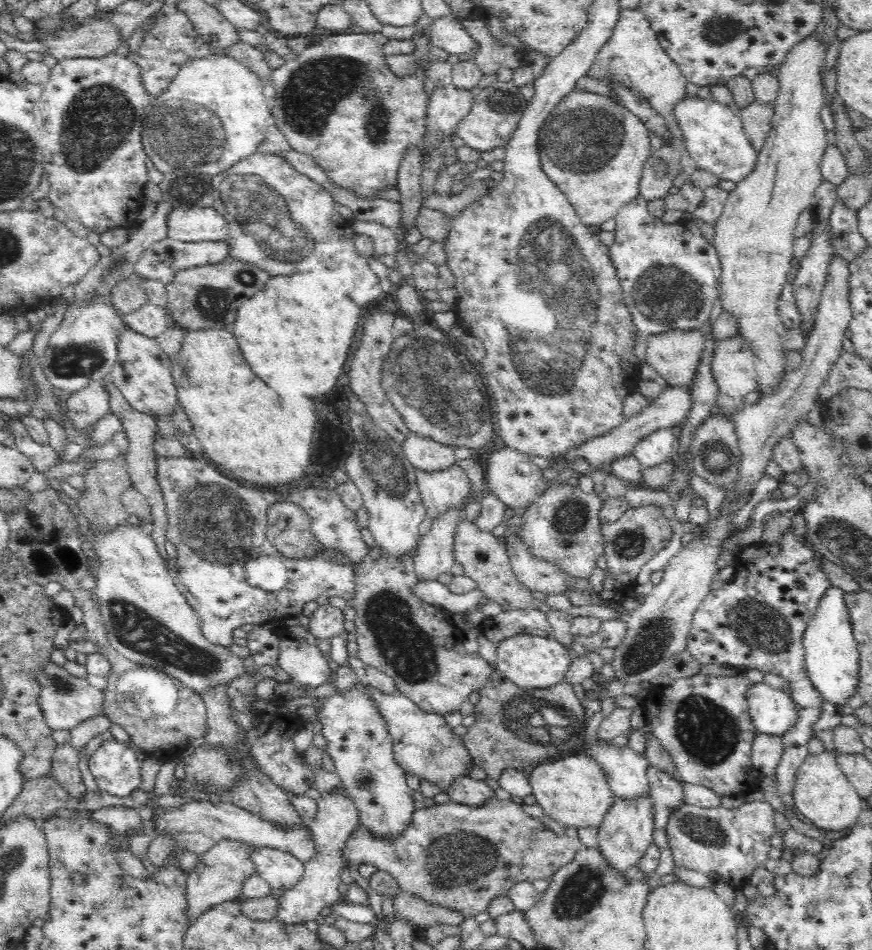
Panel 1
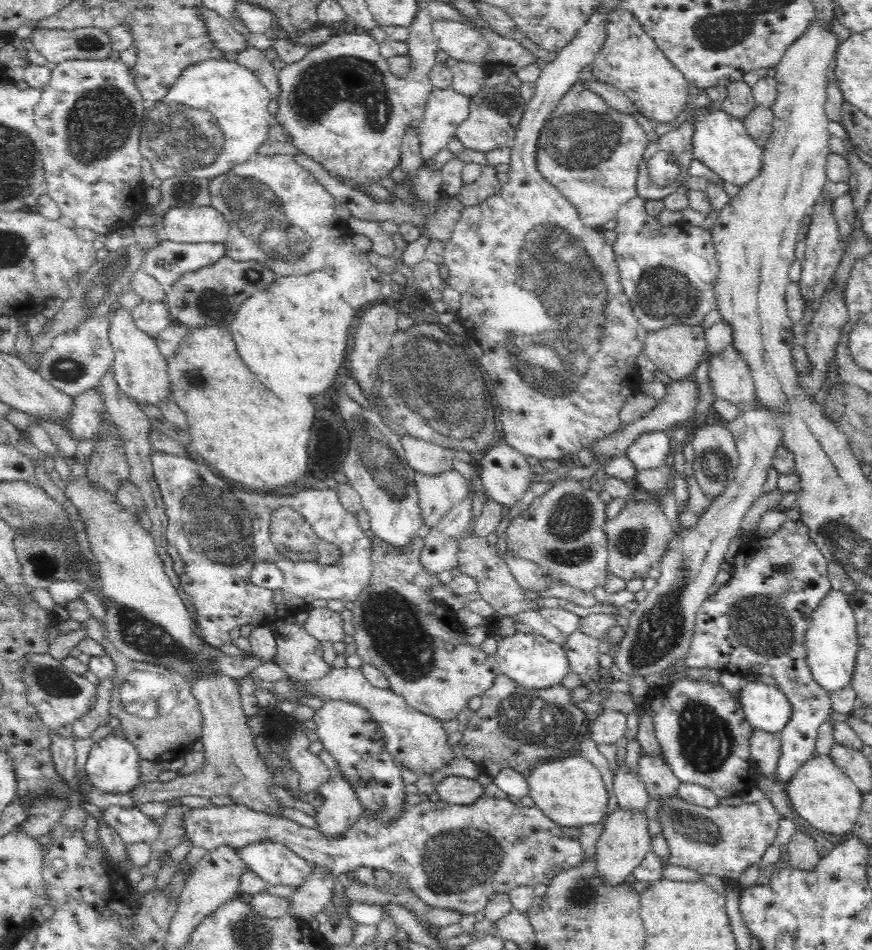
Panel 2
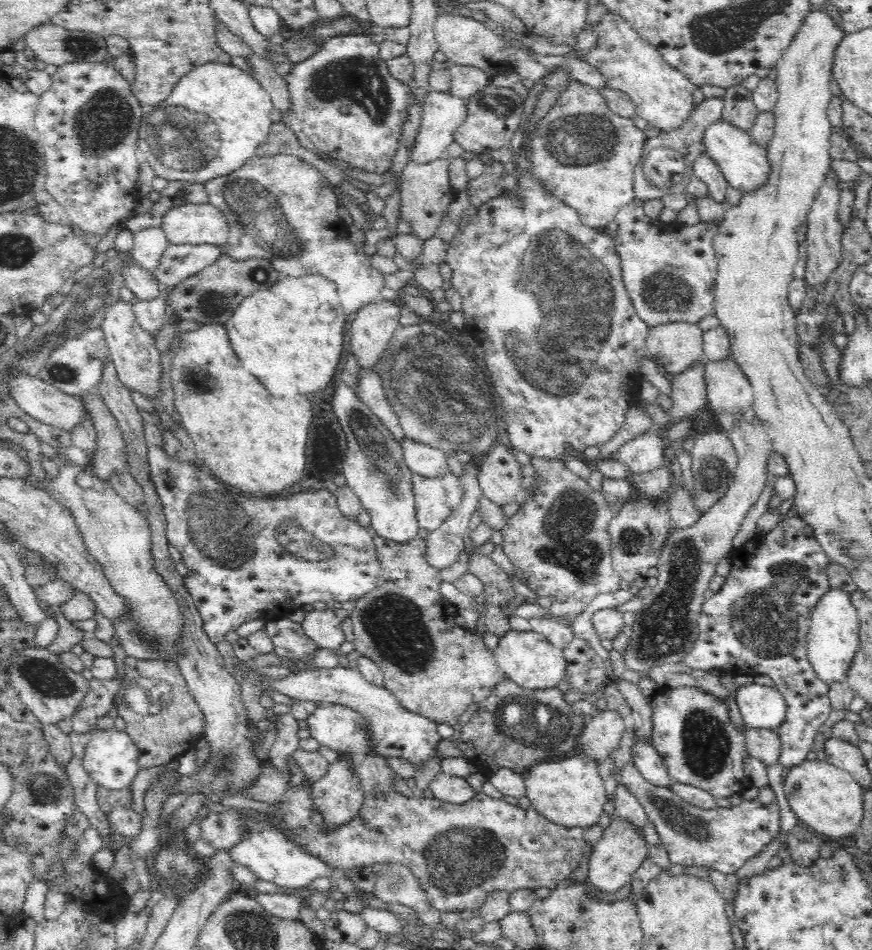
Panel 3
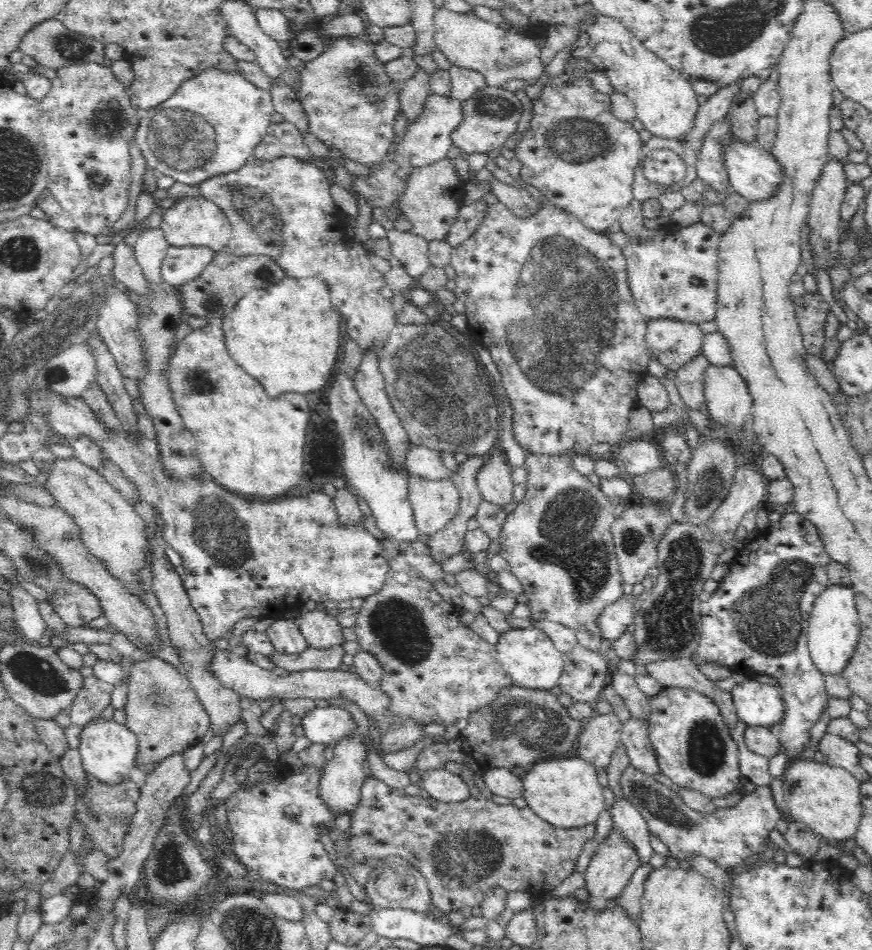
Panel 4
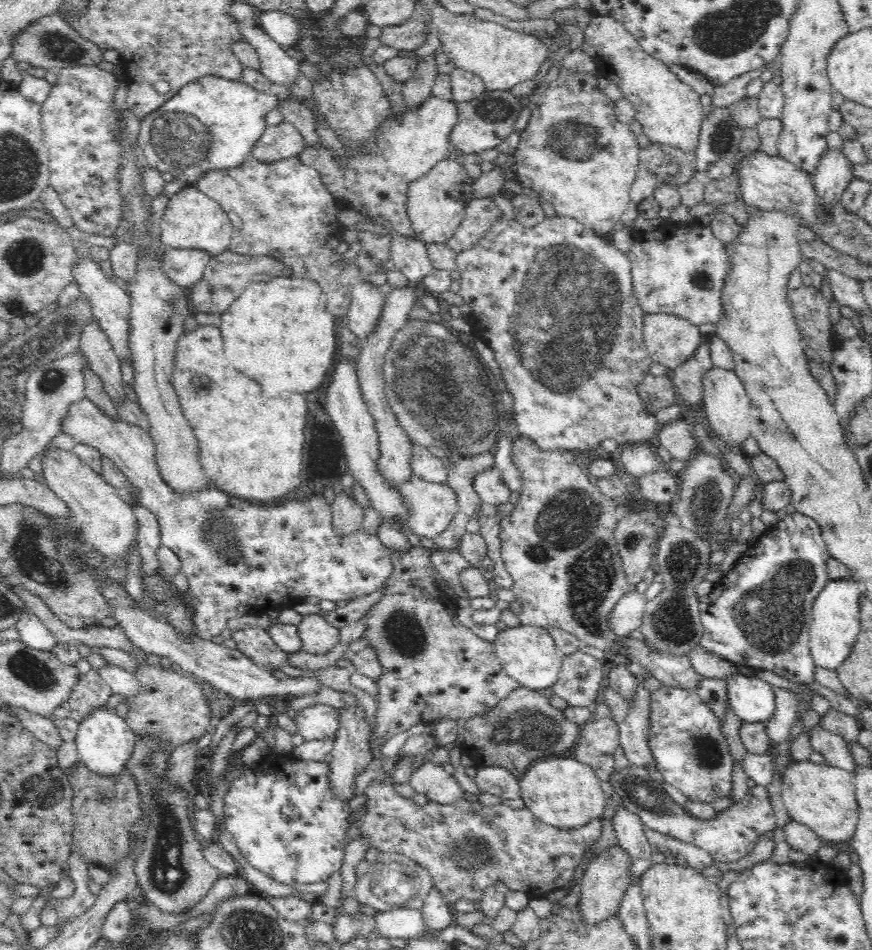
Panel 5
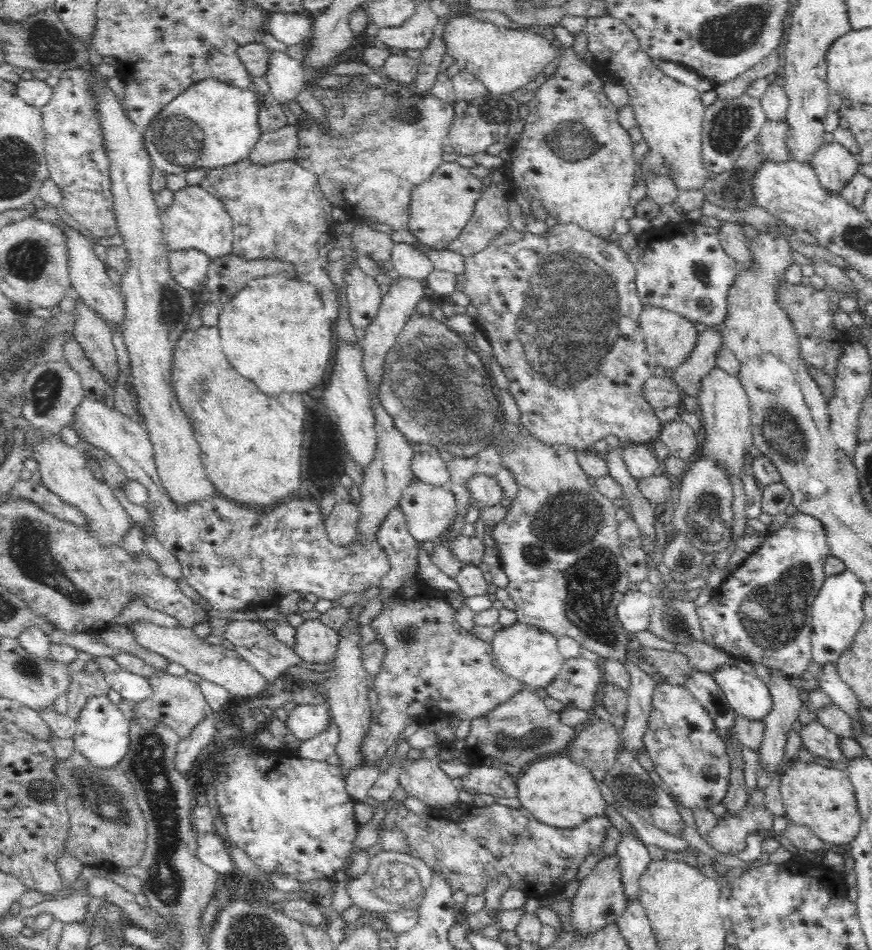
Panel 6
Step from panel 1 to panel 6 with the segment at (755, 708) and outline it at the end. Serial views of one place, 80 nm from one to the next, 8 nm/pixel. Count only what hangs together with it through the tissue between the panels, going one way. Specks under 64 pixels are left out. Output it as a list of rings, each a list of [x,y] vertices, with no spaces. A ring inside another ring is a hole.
[[[725,664],[711,673],[711,676],[737,716],[763,721],[772,711],[773,701],[769,688],[757,674],[748,674],[738,666]]]

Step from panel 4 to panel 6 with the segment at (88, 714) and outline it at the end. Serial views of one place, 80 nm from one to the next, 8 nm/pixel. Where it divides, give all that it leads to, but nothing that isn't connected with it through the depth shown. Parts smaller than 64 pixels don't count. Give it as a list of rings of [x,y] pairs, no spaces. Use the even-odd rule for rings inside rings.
[[[96,658],[86,661],[85,664],[83,670],[71,676],[71,684],[67,693],[67,716],[70,719],[79,718],[88,698],[108,695],[111,688],[106,681],[107,674],[101,670]]]

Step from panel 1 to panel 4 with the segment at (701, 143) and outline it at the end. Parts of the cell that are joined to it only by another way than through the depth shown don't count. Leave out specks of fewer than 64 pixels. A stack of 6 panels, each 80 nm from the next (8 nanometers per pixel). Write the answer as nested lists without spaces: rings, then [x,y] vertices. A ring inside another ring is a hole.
[[[732,138],[722,144],[725,153],[725,166],[729,172],[731,190],[744,197],[749,203],[769,199],[781,186],[782,168],[770,151],[756,143],[743,143]]]

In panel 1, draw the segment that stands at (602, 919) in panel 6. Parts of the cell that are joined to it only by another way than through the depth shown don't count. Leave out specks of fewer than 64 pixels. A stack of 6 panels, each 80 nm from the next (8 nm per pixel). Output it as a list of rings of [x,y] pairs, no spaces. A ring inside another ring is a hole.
[[[650,794],[640,800],[617,799],[606,814],[606,817],[599,826],[600,853],[604,854],[604,859],[616,874],[624,874],[624,870],[638,866],[639,860],[646,854],[648,847],[653,843],[652,833],[654,830],[653,802]]]

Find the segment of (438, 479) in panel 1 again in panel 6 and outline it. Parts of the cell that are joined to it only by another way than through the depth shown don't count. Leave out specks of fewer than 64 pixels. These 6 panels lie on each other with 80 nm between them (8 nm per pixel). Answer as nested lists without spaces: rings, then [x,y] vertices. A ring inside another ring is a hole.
[[[420,480],[410,483],[402,493],[399,506],[407,520],[410,534],[419,542],[435,541],[457,516],[457,500],[449,487],[434,486]]]

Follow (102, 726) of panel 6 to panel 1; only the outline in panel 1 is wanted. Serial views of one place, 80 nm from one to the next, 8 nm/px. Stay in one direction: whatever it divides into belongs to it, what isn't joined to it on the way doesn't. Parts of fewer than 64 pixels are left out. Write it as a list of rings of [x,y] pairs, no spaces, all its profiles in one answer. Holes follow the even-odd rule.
[[[115,738],[102,742],[88,757],[98,789],[114,797],[128,797],[140,786],[140,765],[137,752]]]

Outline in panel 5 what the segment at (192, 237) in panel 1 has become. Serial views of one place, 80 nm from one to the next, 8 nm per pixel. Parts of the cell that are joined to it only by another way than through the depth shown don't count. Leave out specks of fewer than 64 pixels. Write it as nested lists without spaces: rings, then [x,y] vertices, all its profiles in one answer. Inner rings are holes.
[[[188,184],[169,201],[166,211],[158,225],[161,242],[167,250],[198,249],[208,252],[211,257],[229,251],[232,246],[233,225],[220,202],[202,193],[196,186]]]

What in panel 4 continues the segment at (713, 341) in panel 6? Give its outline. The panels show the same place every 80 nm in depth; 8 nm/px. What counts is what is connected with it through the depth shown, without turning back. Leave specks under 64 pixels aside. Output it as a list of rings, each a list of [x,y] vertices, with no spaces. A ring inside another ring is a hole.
[[[700,352],[682,368],[676,371],[674,384],[684,401],[692,410],[704,409],[704,375],[711,362]]]

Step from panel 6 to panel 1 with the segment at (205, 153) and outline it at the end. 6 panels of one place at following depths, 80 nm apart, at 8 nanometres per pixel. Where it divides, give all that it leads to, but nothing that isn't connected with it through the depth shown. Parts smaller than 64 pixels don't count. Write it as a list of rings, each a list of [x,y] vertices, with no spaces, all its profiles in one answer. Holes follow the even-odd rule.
[[[216,54],[182,63],[166,90],[145,108],[144,116],[141,136],[147,156],[146,172],[157,169],[163,175],[180,170],[214,177],[254,154],[266,129],[276,125],[258,75],[231,56]]]

